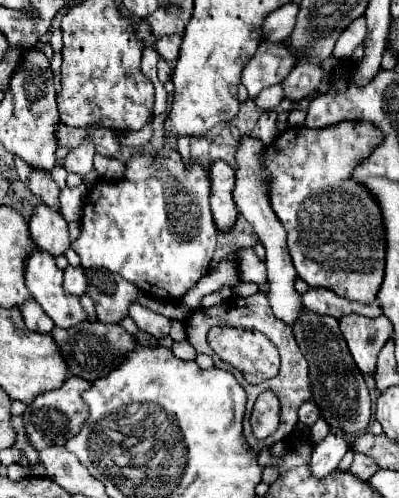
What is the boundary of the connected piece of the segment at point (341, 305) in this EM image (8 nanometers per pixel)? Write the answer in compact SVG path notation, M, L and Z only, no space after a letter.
M311 287L303 295L303 305L305 305L305 309L309 309L313 313L331 315L335 319L341 319L343 315L351 315L351 313L361 313L365 317L381 315L381 307L379 307L377 299L371 305L363 305L363 303L355 303L355 301L337 297L329 289L317 289L317 287Z

